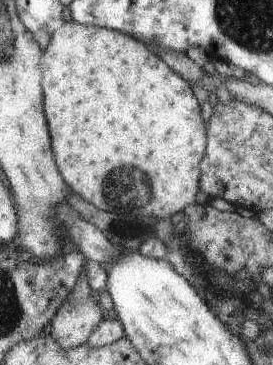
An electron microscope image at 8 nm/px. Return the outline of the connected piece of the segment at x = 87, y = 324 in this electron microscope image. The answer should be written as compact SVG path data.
M82 265L80 271L77 283L48 326L50 335L53 335L61 349L73 349L85 344L89 335L95 331L95 327L106 316L105 311L99 307L99 302L91 295L89 279L85 277L85 265Z

